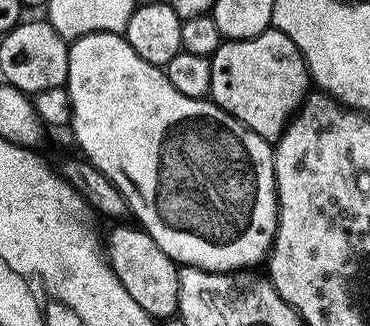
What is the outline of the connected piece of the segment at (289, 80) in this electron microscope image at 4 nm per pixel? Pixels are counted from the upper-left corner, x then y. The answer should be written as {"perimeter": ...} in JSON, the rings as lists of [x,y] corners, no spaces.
{"perimeter":[[[270,30],[246,40],[225,40],[213,51],[209,96],[259,138],[276,142],[307,99],[311,77],[301,52],[287,34]]]}

